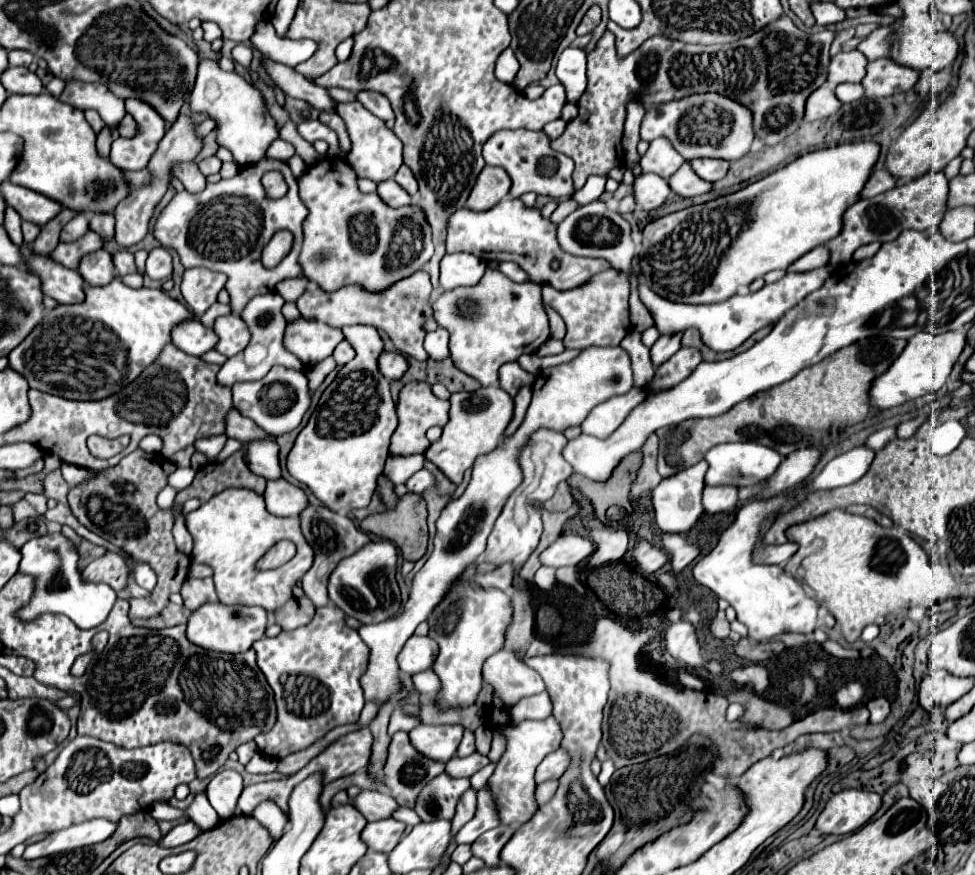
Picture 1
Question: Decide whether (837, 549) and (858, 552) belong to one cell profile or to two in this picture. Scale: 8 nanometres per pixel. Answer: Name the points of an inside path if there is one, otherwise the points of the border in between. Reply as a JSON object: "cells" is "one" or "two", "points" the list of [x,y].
{"cells":"one","points":[[848,551]]}

